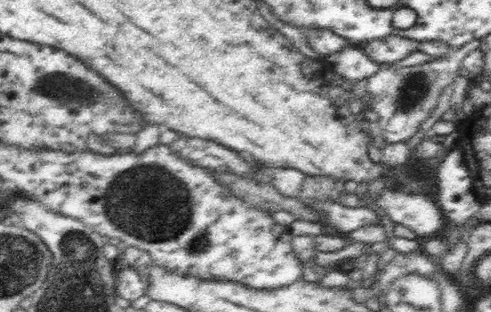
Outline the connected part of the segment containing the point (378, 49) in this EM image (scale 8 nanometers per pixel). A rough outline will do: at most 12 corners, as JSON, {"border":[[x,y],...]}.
{"border":[[388,35],[369,41],[363,52],[385,65],[418,50],[414,39]]}

